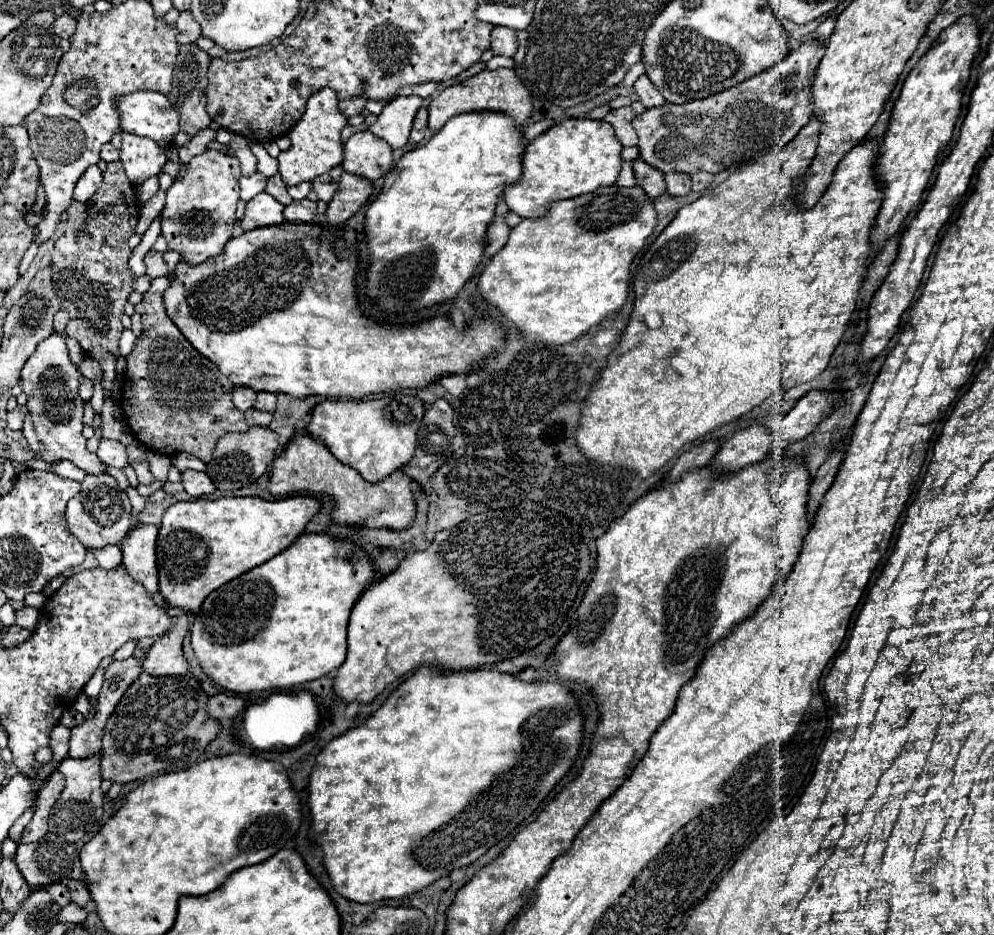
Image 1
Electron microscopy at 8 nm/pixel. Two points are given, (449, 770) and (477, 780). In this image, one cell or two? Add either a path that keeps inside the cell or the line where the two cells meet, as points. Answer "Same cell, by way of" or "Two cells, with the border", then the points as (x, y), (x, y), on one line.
Same cell, by way of (465, 762)

